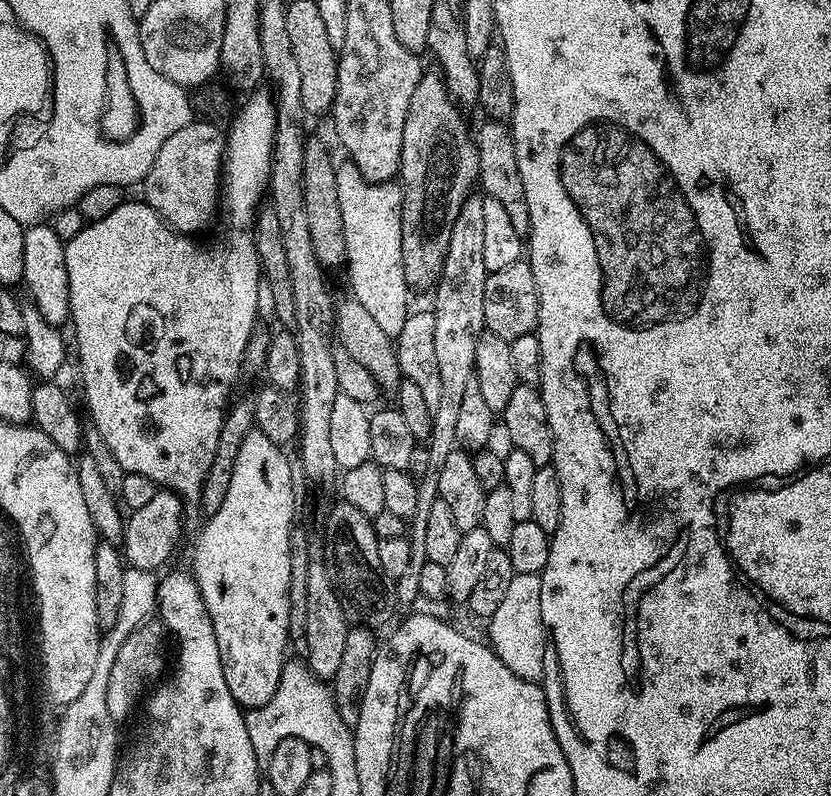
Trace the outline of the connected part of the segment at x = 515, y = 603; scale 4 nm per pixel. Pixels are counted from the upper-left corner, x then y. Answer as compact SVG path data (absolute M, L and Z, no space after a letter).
M516 574L506 590L505 596L502 597L502 603L498 605L498 610L487 621L488 640L496 657L510 669L515 676L520 676L524 680L533 682L543 681L544 676L544 644L549 643L550 637L542 622L542 582L537 574Z

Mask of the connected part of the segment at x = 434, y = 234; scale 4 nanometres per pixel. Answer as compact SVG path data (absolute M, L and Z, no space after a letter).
M425 71L414 90L414 98L410 98L410 106L406 110L406 126L402 130L402 154L398 184L402 189L400 201L400 217L402 218L402 270L413 293L431 293L435 289L443 272L443 262L447 256L450 243L451 227L458 212L462 210L465 200L473 191L480 178L478 150L473 133L468 132L464 120L452 106L448 85L439 71Z

